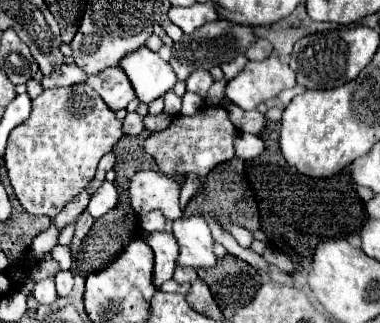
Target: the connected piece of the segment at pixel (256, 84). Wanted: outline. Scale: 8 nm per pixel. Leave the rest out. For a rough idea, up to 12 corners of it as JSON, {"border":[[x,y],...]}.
{"border":[[272,54],[248,62],[226,96],[242,110],[292,88],[294,70]]}

